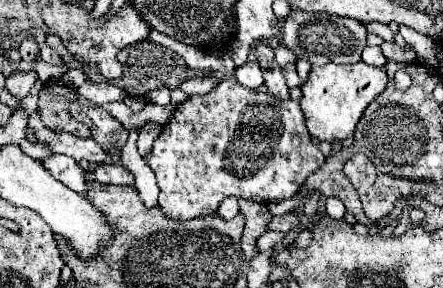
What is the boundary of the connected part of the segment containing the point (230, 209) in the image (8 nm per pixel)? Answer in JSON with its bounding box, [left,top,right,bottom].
[218,196,238,220]

